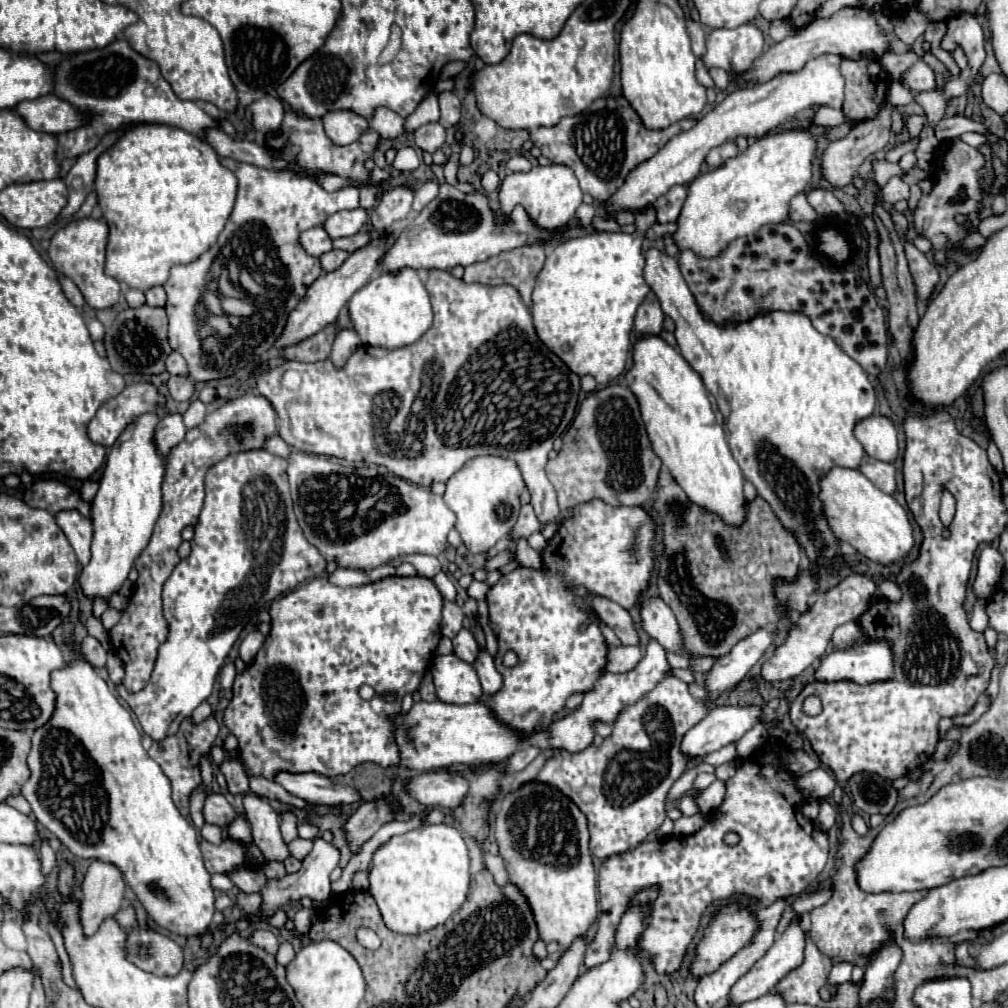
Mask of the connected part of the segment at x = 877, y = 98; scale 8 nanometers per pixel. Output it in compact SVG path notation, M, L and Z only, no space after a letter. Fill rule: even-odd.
M867 56L859 58L859 60L843 58L841 60L841 74L845 78L845 100L841 106L841 110L845 114L845 122L835 128L827 128L823 134L827 140L841 140L851 132L851 128L855 124L873 120L879 114L879 110L883 108L883 104L887 102L887 90L891 84L891 76L883 70L881 62L875 58L867 58Z

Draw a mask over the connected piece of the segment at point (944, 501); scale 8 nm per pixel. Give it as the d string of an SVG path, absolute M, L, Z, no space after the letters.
M943 490L943 495L941 499L941 505L939 510L939 516L941 522L944 526L943 536L945 538L949 537L949 524L951 524L956 509L956 501L953 495L947 490Z

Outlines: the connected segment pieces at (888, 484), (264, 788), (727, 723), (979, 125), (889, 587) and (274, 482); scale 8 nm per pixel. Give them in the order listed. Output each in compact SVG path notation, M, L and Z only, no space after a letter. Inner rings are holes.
M863 456L859 470L883 492L893 494L895 492L895 468L887 462L875 460L871 456Z
M247 776L249 778L249 786L257 796L267 796L267 798L275 798L281 804L287 806L295 806L295 808L307 808L305 800L299 800L295 796L287 796L287 792L283 792L283 788L279 788L279 784L263 778L263 776Z
M711 706L707 716L683 736L681 754L695 758L719 750L739 740L757 720L761 720L759 706Z
M953 116L953 118L943 118L937 122L935 126L935 136L939 140L949 140L949 138L955 138L963 132L981 132L985 134L985 126L983 122L975 122L975 120L969 120L965 116Z
M889 578L881 580L877 588L879 588L879 590L881 590L881 594L883 594L887 600L891 600L891 602L897 602L897 600L899 600L899 596L901 596L901 592L899 592L897 584L895 584L893 580L889 580Z
M259 450L239 452L215 464L205 478L205 502L191 540L191 554L175 566L163 586L163 614L169 622L169 636L159 648L151 680L137 694L131 694L121 684L115 684L117 694L125 698L137 714L143 730L153 740L163 740L175 732L179 724L213 692L215 678L225 664L227 654L251 620L251 610L263 610L277 596L297 588L297 584L321 576L325 564L323 556L319 556L319 552L303 540L301 528L295 520L287 484L287 462L283 458L267 450Z

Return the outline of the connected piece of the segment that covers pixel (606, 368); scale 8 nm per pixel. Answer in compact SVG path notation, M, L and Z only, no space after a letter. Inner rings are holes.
M599 232L585 234L579 238L571 238L567 242L557 244L547 250L547 260L543 270L537 276L537 286L533 290L533 326L537 336L555 352L571 372L577 376L593 376L599 386L607 386L621 372L625 372L629 350L631 350L631 334L633 334L633 318L651 290L643 278L645 258L641 252L643 244L641 232L623 234L623 232Z

